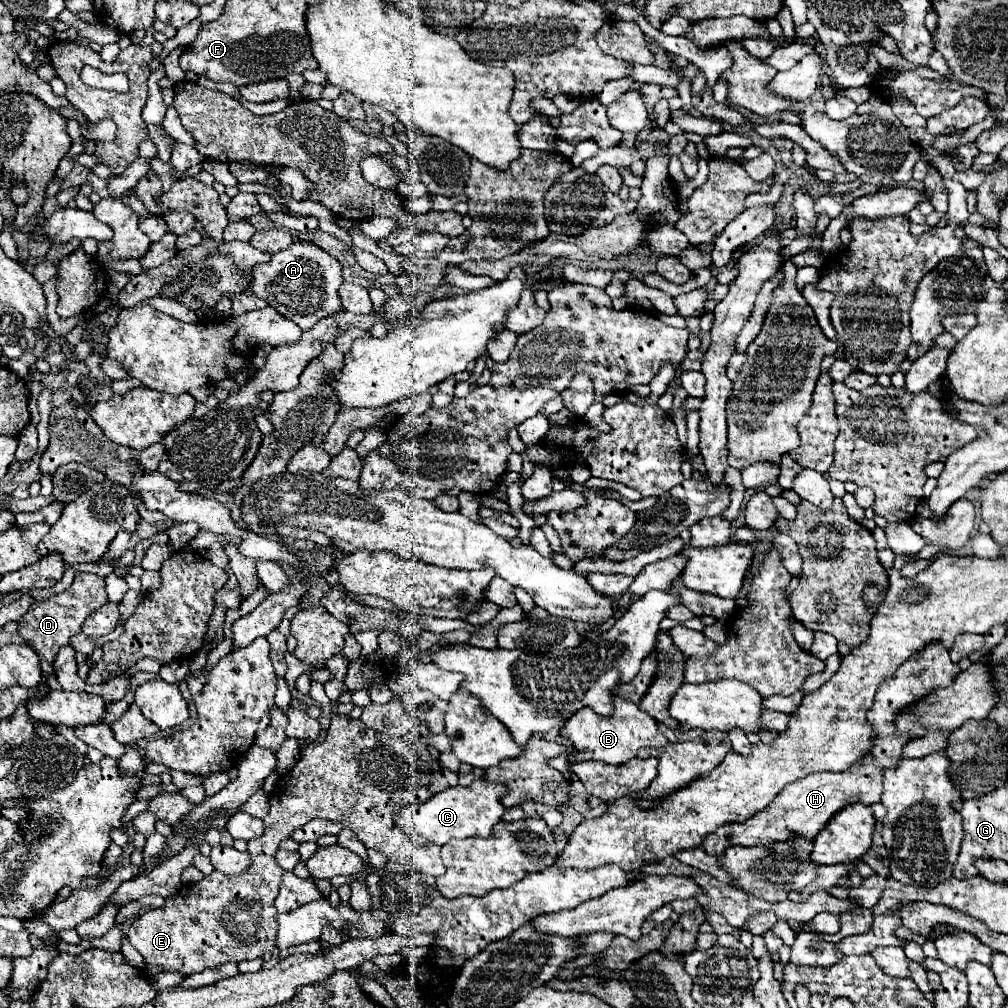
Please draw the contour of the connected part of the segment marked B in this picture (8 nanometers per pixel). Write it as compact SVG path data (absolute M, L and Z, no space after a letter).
M614 696L612 702L614 702L612 716L600 716L592 712L592 708L582 708L574 716L570 716L568 722L564 724L564 734L568 736L568 740L574 744L576 750L584 752L574 756L576 762L600 760L606 764L624 764L630 758L634 758L642 746L662 748L668 744L666 736L656 728L656 720L652 720L652 716L642 712L634 702L628 702L618 696Z

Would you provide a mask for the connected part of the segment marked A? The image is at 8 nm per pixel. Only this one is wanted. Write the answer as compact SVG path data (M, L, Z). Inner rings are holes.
M298 240L286 250L272 254L268 264L254 268L252 292L254 296L266 300L284 318L298 324L302 330L310 330L318 320L340 312L338 288L342 284L342 264L338 264L320 246L308 240Z

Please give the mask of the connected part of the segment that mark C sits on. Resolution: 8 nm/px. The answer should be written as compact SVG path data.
M484 778L474 780L470 786L454 786L448 788L436 796L432 796L424 804L412 804L402 808L396 814L396 824L404 828L410 836L424 836L432 840L434 844L442 846L452 838L488 838L492 832L492 826L502 818L504 806L500 804L500 798L508 792L504 784L492 784Z

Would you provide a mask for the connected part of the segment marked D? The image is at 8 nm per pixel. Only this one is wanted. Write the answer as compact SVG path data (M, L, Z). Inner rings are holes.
M78 572L68 590L44 602L32 604L32 608L18 620L18 634L24 638L26 644L30 644L38 652L40 658L52 664L56 660L58 650L62 646L68 646L70 638L80 632L86 616L98 610L100 606L104 606L106 602L108 602L108 596L106 596L104 578L98 578L96 574L88 574L88 572Z

